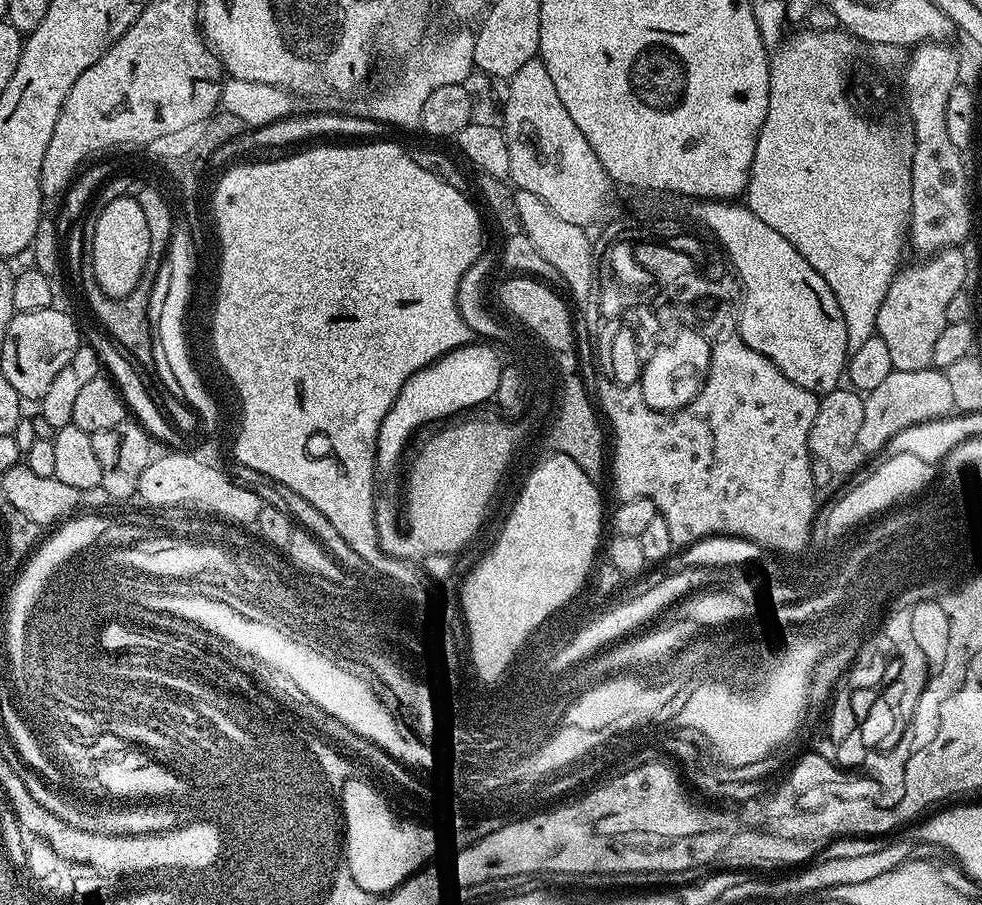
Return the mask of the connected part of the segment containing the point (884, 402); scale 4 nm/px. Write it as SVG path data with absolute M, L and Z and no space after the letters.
M933 366L922 370L893 371L890 378L885 378L877 388L863 397L864 409L859 413L862 418L862 427L858 429L858 446L865 454L877 454L882 451L888 442L899 431L907 427L918 426L919 423L931 420L942 420L954 412L954 397L950 391L950 385L943 370Z

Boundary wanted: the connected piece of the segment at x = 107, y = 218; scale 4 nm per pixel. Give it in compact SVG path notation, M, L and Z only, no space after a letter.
M122 196L102 208L101 213L98 214L97 226L94 229L93 250L95 252L93 258L94 278L100 289L107 296L117 298L129 296L134 290L134 286L138 286L146 262L150 258L150 226L146 226L146 214L142 214L142 206L139 200L133 203L131 198L126 200Z

